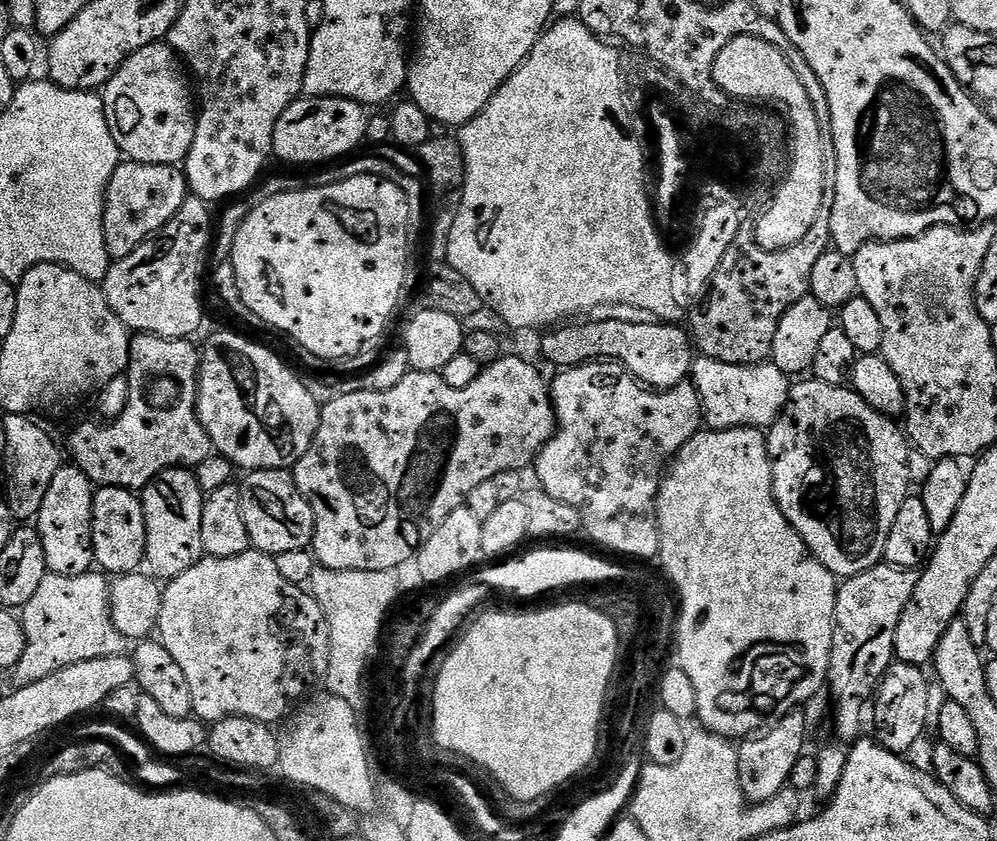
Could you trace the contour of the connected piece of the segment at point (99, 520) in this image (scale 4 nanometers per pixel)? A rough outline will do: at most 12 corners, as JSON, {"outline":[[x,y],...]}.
{"outline":[[127,488],[95,489],[95,567],[112,578],[145,563],[146,518]]}

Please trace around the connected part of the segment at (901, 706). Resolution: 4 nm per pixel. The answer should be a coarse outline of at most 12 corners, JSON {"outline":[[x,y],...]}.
{"outline":[[893,663],[872,704],[877,743],[905,755],[932,716],[917,665]]}

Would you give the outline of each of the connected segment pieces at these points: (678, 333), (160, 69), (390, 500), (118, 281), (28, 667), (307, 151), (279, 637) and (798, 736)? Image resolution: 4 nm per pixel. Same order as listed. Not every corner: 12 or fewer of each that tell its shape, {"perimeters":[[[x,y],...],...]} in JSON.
{"perimeters":[[[676,322],[569,323],[540,348],[560,370],[619,361],[653,390],[694,359]],[[169,44],[130,54],[104,85],[129,161],[183,165],[193,81]],[[501,355],[322,405],[294,466],[330,570],[396,572],[556,433]],[[209,201],[182,210],[102,287],[129,330],[195,337],[214,240]],[[49,574],[22,609],[25,688],[119,656],[109,577]],[[340,96],[295,100],[275,159],[324,166],[365,143],[369,117]],[[268,553],[167,581],[158,639],[195,719],[276,726],[330,626]],[[779,720],[739,745],[742,794],[770,802],[806,755],[807,722]]]}

